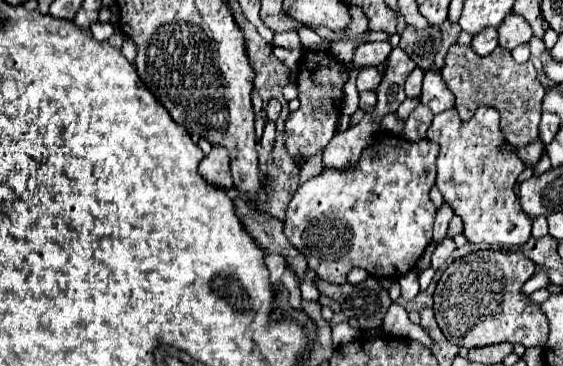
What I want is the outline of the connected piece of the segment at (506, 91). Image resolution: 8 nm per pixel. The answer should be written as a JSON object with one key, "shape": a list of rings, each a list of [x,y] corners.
{"shape":[[[453,44],[445,56],[441,74],[447,88],[455,96],[455,108],[461,120],[469,120],[481,104],[491,104],[491,108],[501,114],[501,132],[511,146],[527,146],[527,142],[537,138],[545,88],[537,80],[537,72],[531,62],[517,64],[511,52],[501,46],[497,46],[489,56],[481,58],[469,46]]]}

